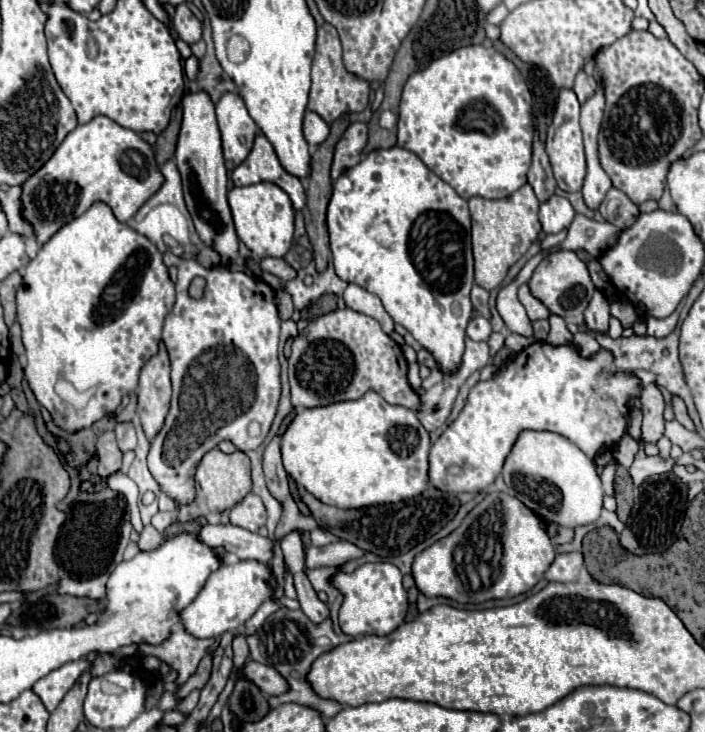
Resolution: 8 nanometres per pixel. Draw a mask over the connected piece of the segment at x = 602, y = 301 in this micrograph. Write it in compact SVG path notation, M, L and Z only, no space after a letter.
M596 291L588 309L584 311L584 319L588 323L590 331L608 331L608 319L610 319L610 307L602 291Z

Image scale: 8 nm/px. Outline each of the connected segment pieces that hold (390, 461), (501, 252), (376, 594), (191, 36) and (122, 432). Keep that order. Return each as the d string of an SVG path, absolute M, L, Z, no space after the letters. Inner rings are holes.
M368 391L356 401L340 401L328 407L300 411L288 425L280 447L284 469L294 477L294 481L322 503L340 509L398 503L420 495L428 487L428 431L422 427L414 411L390 405L374 391Z
M522 185L506 199L470 199L470 215L472 215L472 249L474 249L474 267L476 267L476 283L484 289L498 287L508 269L530 249L530 245L538 239L542 225L538 221L538 199L530 185Z
M364 563L354 573L344 573L338 567L330 577L330 585L344 595L344 603L340 607L340 629L350 637L392 633L406 617L408 595L402 587L402 573L392 563Z
M186 3L176 7L172 21L174 21L174 29L178 31L180 39L184 39L186 43L196 43L202 39L202 25L194 17L194 13L186 7Z
M124 421L124 423L118 423L114 431L116 431L118 447L120 447L124 453L136 447L136 429L134 429L134 423L132 423L132 421Z

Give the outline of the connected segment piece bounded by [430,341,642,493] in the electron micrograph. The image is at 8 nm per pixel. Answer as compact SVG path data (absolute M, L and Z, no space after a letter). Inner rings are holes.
M536 341L528 345L526 363L522 351L520 357L516 355L510 363L502 365L490 381L478 381L470 389L460 415L432 445L430 485L450 493L476 493L486 489L500 475L504 459L512 451L518 435L526 429L558 433L580 447L580 451L584 451L590 459L594 459L594 455L604 447L612 451L628 427L628 401L642 395L642 381L630 371L612 371L612 363L614 355L602 347L596 355L584 357L572 343L554 347L550 343Z

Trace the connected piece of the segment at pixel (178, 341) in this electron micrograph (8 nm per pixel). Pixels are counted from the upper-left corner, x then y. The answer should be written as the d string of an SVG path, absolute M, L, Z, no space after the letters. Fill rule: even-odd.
M164 253L164 263L178 267L176 279L176 303L164 321L162 343L168 351L172 363L172 405L166 417L162 431L150 443L148 467L154 479L160 483L162 491L166 491L174 501L190 503L194 499L194 473L210 449L218 447L220 441L232 441L238 451L252 451L262 445L266 439L270 425L276 417L278 401L280 401L280 363L278 363L278 337L280 337L280 317L274 301L276 291L258 281L254 275L246 275L244 271L232 271L222 265L202 267L196 259L182 259ZM194 277L206 277L206 291L202 299L192 299L188 295L190 281ZM258 421L262 433L258 437L248 435L248 423Z

